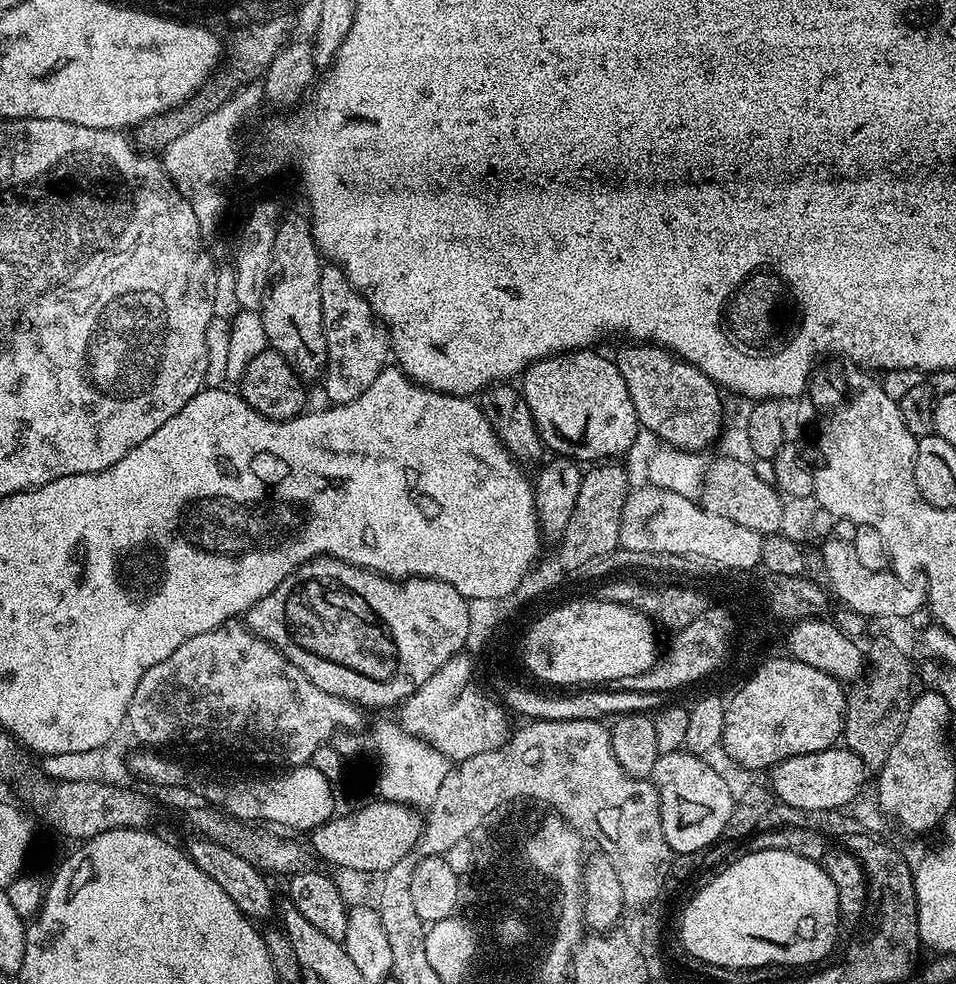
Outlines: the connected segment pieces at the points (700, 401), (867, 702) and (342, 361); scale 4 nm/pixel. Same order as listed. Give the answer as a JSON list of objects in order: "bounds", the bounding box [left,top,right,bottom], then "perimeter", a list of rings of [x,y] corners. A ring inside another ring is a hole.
[{"bounds":[614,342,724,453],"perimeter":[[[632,342],[629,348],[620,348],[614,353],[614,359],[622,378],[626,378],[626,390],[630,390],[630,402],[634,402],[636,416],[641,429],[653,432],[661,445],[678,448],[682,452],[703,453],[720,436],[720,423],[724,420],[724,404],[720,401],[718,385],[702,370],[666,348],[656,344]]]},{"bounds":[842,640,914,770],"perimeter":[[[876,640],[872,644],[872,649],[866,652],[866,675],[855,685],[853,692],[849,691],[846,696],[844,706],[844,727],[842,729],[843,747],[849,748],[854,754],[858,754],[858,758],[864,763],[865,769],[878,770],[886,762],[886,758],[890,758],[890,746],[894,746],[894,742],[898,742],[898,734],[904,725],[904,719],[908,713],[908,708],[912,705],[914,699],[914,691],[912,692],[912,664],[908,661],[908,656],[895,644],[892,640]]]},{"bounds":[320,266,390,406],"perimeter":[[[328,266],[320,274],[320,297],[322,298],[322,322],[326,338],[326,366],[322,377],[324,396],[329,405],[339,406],[354,402],[370,386],[374,378],[390,360],[388,329],[377,320],[364,295],[344,277],[335,266]]]}]

